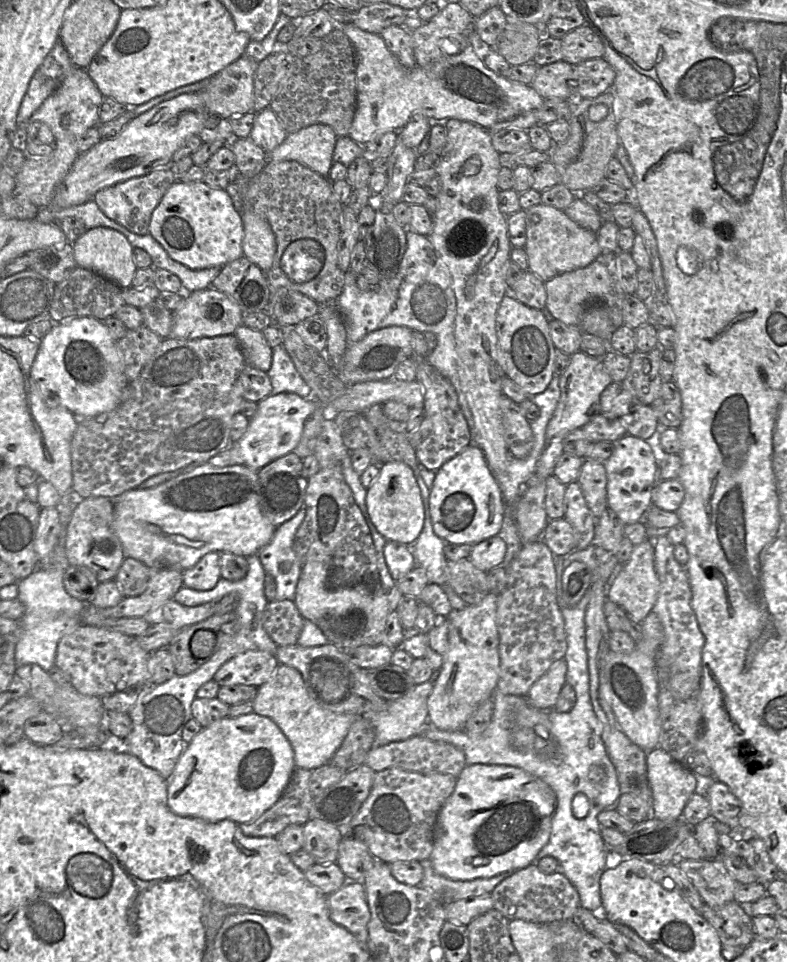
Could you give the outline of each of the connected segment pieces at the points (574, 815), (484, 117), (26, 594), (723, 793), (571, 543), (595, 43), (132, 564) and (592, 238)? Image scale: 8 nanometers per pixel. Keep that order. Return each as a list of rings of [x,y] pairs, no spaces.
[[[591,587],[578,604],[561,608],[567,641],[567,651],[564,656],[567,664],[566,683],[574,688],[576,703],[573,709],[566,713],[559,713],[555,710],[545,711],[549,712],[549,731],[556,745],[556,752],[553,756],[540,756],[529,749],[514,745],[513,727],[516,722],[517,708],[524,708],[527,700],[523,696],[506,695],[498,691],[495,691],[492,696],[494,701],[492,720],[488,727],[479,735],[470,736],[464,730],[443,731],[430,724],[426,724],[421,734],[432,741],[443,741],[460,748],[464,752],[467,766],[485,764],[517,767],[541,779],[554,791],[557,799],[557,809],[552,819],[550,838],[536,856],[536,862],[547,856],[557,859],[562,873],[573,884],[579,894],[580,906],[599,913],[602,910],[600,880],[606,870],[606,858],[609,852],[601,836],[602,827],[599,824],[598,815],[606,809],[616,809],[621,790],[616,769],[608,756],[602,740],[602,724],[593,710],[589,693],[588,656],[585,645],[585,614],[590,597]]]
[[[352,22],[339,24],[351,41],[357,66],[357,109],[348,137],[365,145],[379,135],[391,131],[400,131],[406,126],[414,113],[427,116],[430,120],[458,119],[474,123],[490,133],[502,129],[520,129],[528,131],[537,123],[537,111],[542,107],[544,98],[531,86],[501,77],[490,70],[474,52],[469,44],[461,53],[441,58],[426,67],[404,68],[388,50],[379,34],[361,30]]]
[[[48,564],[39,566],[29,576],[16,582],[18,584],[18,599],[25,607],[25,613],[19,620],[21,634],[15,648],[17,667],[26,664],[38,664],[45,671],[50,670],[55,665],[56,650],[60,639],[82,624],[82,611],[88,602],[78,600],[67,593],[63,582],[64,574],[64,570]]]
[[[715,780],[708,790],[710,816],[728,825],[733,831],[740,829],[740,815],[742,805],[739,799],[721,781]]]
[[[566,518],[550,520],[541,540],[556,557],[565,557],[577,549],[577,534]]]
[[[582,25],[568,32],[562,39],[564,61],[577,65],[589,59],[602,58],[604,44],[598,34],[587,25]]]
[[[125,557],[115,580],[124,597],[142,594],[147,588],[151,568],[132,557]]]
[[[542,203],[526,210],[526,244],[523,248],[528,256],[528,270],[543,282],[559,274],[584,268],[602,253],[597,233],[579,226],[563,210]]]

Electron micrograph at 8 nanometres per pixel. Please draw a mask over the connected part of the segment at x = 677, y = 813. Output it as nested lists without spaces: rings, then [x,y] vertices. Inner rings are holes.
[[[661,747],[648,751],[646,762],[653,796],[653,816],[663,821],[675,821],[683,818],[683,810],[696,789],[694,773],[677,763]]]

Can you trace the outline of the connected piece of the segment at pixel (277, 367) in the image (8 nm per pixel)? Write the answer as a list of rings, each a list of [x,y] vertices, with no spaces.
[[[283,346],[273,348],[271,367],[266,373],[271,380],[271,394],[289,392],[304,398],[311,398],[311,388],[300,375]]]

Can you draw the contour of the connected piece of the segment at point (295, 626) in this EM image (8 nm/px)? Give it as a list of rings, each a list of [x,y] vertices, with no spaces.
[[[292,600],[268,602],[263,613],[263,627],[278,646],[298,644],[304,618]]]

